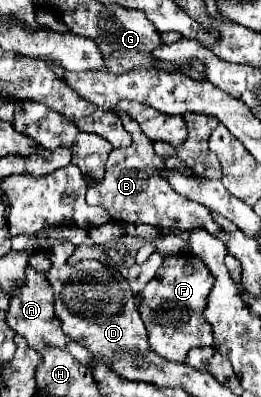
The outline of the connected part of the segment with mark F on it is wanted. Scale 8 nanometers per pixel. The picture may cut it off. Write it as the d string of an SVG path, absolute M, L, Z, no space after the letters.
M183 251L163 257L163 265L159 267L157 275L141 293L143 299L139 307L141 319L147 327L149 343L157 355L169 361L183 363L191 347L213 345L211 327L203 317L203 309L211 287L213 275L197 255Z

